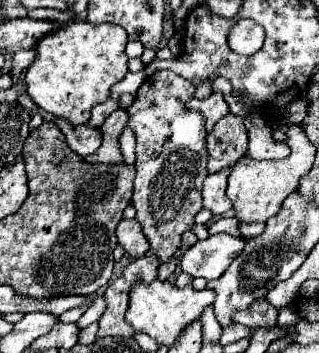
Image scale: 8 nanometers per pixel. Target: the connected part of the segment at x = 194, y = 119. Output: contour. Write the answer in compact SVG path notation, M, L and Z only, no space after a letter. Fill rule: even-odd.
M158 71L142 83L138 89L136 101L128 107L130 121L128 127L136 131L136 179L134 179L134 197L132 205L136 207L136 219L142 225L142 233L150 243L150 251L160 259L160 265L166 265L176 249L180 247L180 237L186 229L194 225L194 215L202 209L202 183L208 175L206 169L206 127L202 115L186 111L186 101L194 95L196 85L186 81L172 71Z

